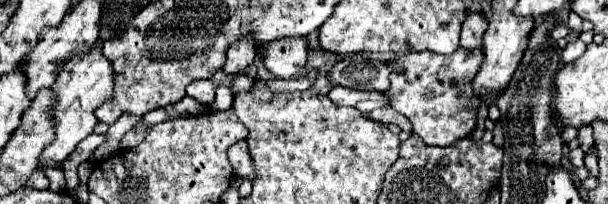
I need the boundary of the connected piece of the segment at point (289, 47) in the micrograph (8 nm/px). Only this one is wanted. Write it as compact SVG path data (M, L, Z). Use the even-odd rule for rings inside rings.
M280 38L268 46L260 46L264 54L264 66L278 78L292 78L300 74L306 64L306 40L304 38Z

